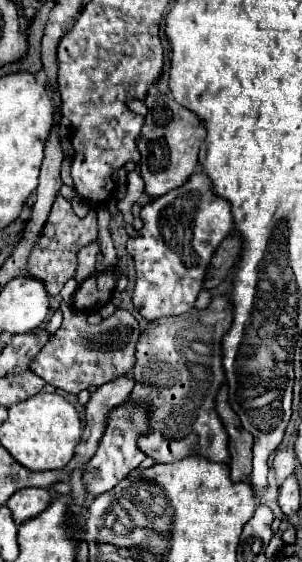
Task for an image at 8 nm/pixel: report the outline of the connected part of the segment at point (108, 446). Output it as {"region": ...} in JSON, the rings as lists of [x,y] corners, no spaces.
{"region":[[[123,403],[109,413],[109,425],[99,443],[99,449],[93,455],[93,459],[85,465],[85,471],[83,471],[83,485],[93,497],[99,497],[111,491],[121,479],[125,479],[145,459],[145,455],[137,449],[135,443],[147,431],[149,419],[151,419],[151,411],[143,405],[133,407],[133,405]]]}

